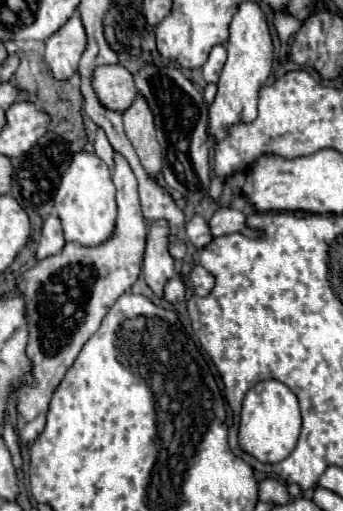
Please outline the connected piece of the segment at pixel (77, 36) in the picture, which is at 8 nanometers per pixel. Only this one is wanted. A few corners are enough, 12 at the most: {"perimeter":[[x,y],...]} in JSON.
{"perimeter":[[80,17],[46,39],[46,63],[70,79],[86,49]]}

